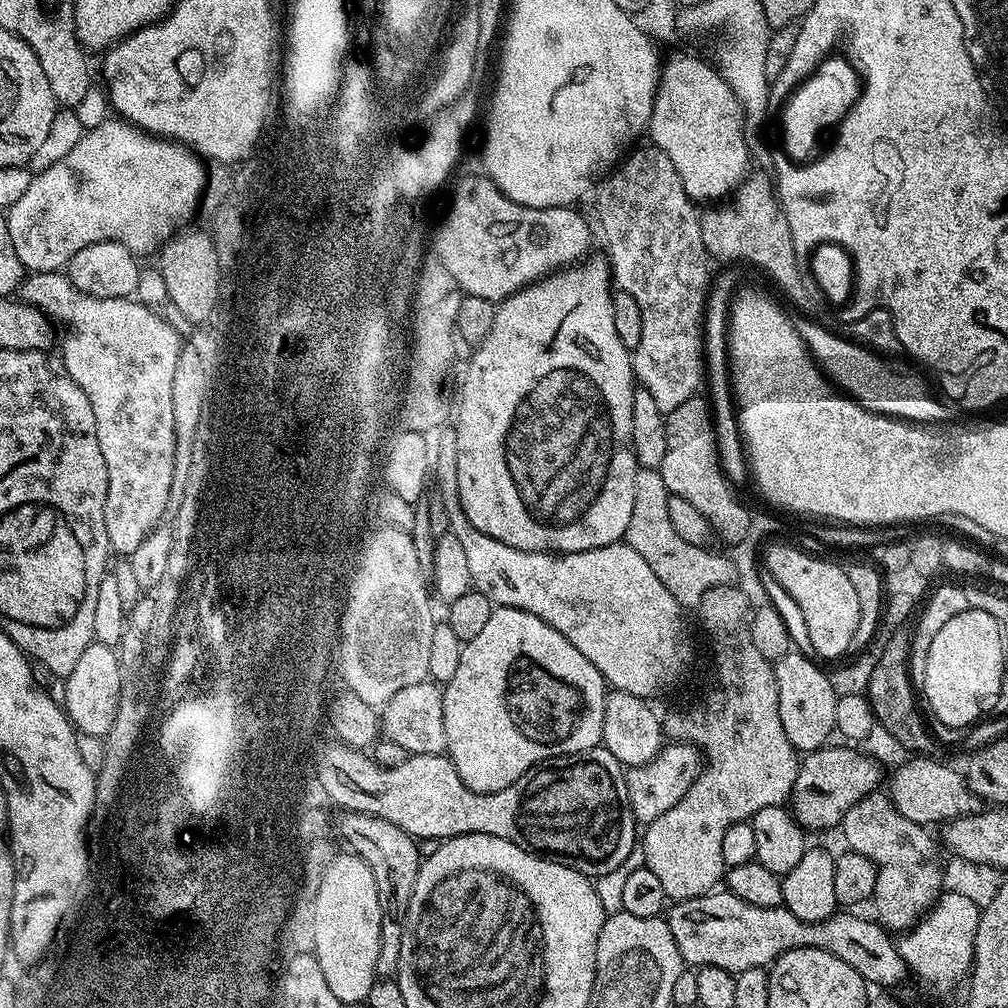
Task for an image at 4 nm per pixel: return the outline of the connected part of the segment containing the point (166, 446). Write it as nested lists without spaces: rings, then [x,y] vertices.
[[[60,270],[25,275],[19,284],[18,296],[24,303],[39,308],[53,321],[61,320],[68,327],[58,356],[64,361],[64,369],[70,374],[70,378],[74,378],[74,382],[82,386],[94,410],[98,446],[102,450],[104,473],[108,479],[108,483],[104,485],[102,505],[108,543],[113,549],[136,548],[140,543],[143,545],[148,534],[160,523],[168,492],[171,490],[176,446],[171,383],[182,345],[180,333],[158,313],[139,304],[136,298],[91,296],[78,290],[78,286],[74,286],[74,282],[70,282],[67,275]]]

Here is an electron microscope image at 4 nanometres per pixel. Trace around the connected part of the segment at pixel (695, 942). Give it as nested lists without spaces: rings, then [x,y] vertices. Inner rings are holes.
[[[713,890],[698,898],[673,903],[667,909],[666,919],[688,966],[721,968],[735,974],[751,968],[767,969],[779,956],[795,948],[817,948],[842,958],[846,966],[854,966],[865,984],[881,984],[884,987],[881,989],[892,990],[888,988],[906,976],[897,941],[883,924],[855,914],[852,910],[837,910],[822,922],[802,922],[802,918],[794,918],[783,906],[750,906],[750,902],[742,902],[742,898],[732,892]]]

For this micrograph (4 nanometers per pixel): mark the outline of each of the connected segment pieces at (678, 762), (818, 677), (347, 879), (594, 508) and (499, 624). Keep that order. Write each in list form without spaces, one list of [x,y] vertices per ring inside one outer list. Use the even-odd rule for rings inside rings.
[[[668,742],[650,762],[637,768],[628,768],[626,790],[630,798],[630,810],[634,814],[637,825],[646,826],[654,822],[654,818],[662,818],[666,810],[676,806],[690,790],[690,786],[700,776],[702,753],[695,744]]]
[[[789,650],[774,664],[778,686],[778,718],[782,718],[782,730],[786,730],[786,738],[790,738],[797,753],[807,754],[825,747],[831,741],[828,739],[834,736],[834,706],[837,694],[830,686],[829,673],[820,669],[821,665],[811,655],[803,656],[796,651]]]
[[[345,861],[341,868],[329,874],[321,888],[316,907],[315,958],[318,966],[322,966],[322,974],[334,998],[346,1006],[363,1005],[370,994],[370,986],[378,979],[376,963],[381,930],[382,910],[378,907],[374,874],[366,862]]]
[[[589,255],[569,267],[559,269],[499,301],[494,326],[473,351],[476,353],[460,384],[460,409],[457,407],[454,412],[454,459],[458,466],[458,490],[464,513],[475,528],[482,530],[482,534],[490,534],[490,538],[498,538],[498,542],[506,542],[506,546],[514,546],[518,550],[559,553],[598,550],[598,546],[621,543],[628,534],[636,493],[634,478],[638,471],[636,451],[632,448],[632,407],[638,384],[632,374],[632,353],[622,338],[618,338],[618,330],[614,330],[612,270],[603,255],[596,255]]]
[[[496,606],[492,609],[486,627],[464,644],[462,662],[458,662],[458,670],[455,672],[454,678],[450,678],[448,683],[443,685],[442,691],[444,693],[444,721],[448,739],[446,755],[448,759],[452,761],[454,770],[458,770],[458,774],[466,786],[470,786],[475,792],[493,792],[494,790],[506,790],[506,786],[510,786],[510,782],[518,782],[518,778],[522,778],[522,774],[526,774],[526,770],[530,770],[536,764],[541,764],[544,760],[553,760],[556,756],[578,754],[597,747],[602,741],[604,702],[608,698],[610,688],[604,675],[598,670],[598,666],[594,666],[594,662],[590,662],[590,658],[586,658],[586,654],[582,654],[582,650],[578,650],[578,646],[574,646],[562,633],[554,630],[554,626],[542,622],[542,618],[521,608]]]

